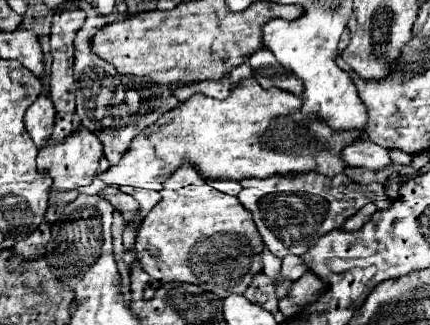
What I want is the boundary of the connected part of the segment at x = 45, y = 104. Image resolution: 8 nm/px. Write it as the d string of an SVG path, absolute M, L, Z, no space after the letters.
M45 95L37 97L35 103L25 113L25 129L29 131L29 135L37 147L43 145L43 141L47 141L51 137L53 123L55 123L55 107L53 107L51 99Z

